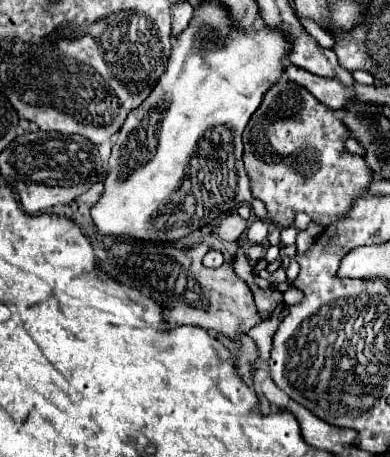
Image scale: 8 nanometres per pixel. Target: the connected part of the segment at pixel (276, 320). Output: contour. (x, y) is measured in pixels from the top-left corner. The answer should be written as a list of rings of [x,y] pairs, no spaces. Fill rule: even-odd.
[[[280,304],[280,306],[272,312],[270,320],[262,321],[248,332],[248,336],[255,340],[260,351],[259,358],[251,363],[249,372],[243,376],[243,381],[250,387],[253,386],[254,383],[252,370],[258,369],[260,365],[270,357],[273,336],[280,324],[280,318],[284,318],[284,316],[286,316],[286,306]]]

